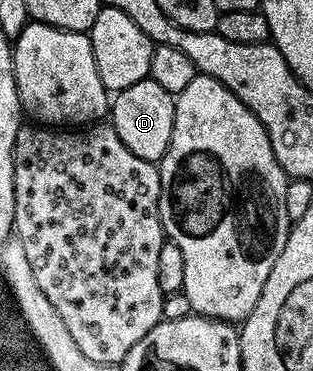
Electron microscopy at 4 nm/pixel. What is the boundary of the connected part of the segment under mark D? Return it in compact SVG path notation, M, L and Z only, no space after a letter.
M145 78L140 80L140 84L132 84L132 88L124 88L113 95L108 118L114 131L132 154L158 164L166 155L166 149L172 136L174 100L175 95L160 88L160 84L156 84L153 78Z

